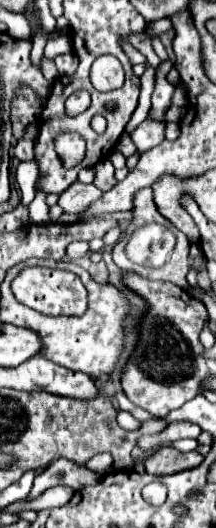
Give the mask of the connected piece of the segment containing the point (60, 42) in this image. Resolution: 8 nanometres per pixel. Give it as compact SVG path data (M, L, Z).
M60 35L60 37L48 41L48 45L46 45L46 49L44 49L44 55L46 55L48 59L56 59L58 55L62 55L62 53L66 53L66 51L72 51L70 37Z

